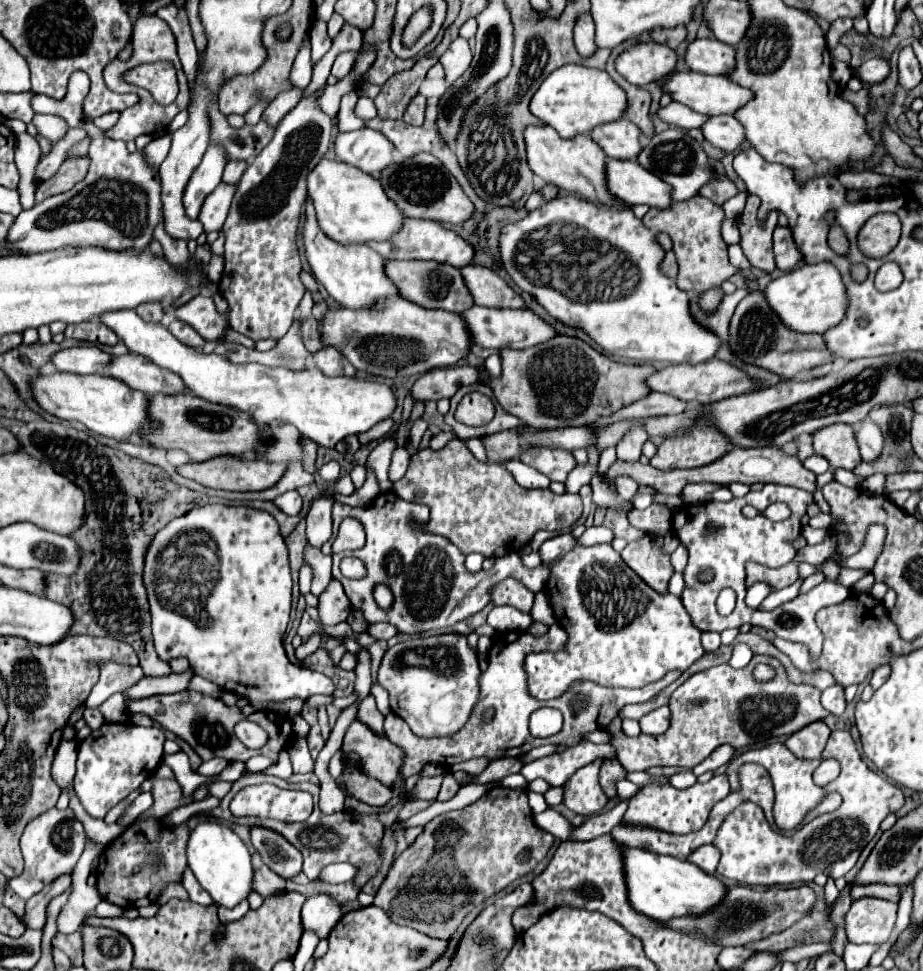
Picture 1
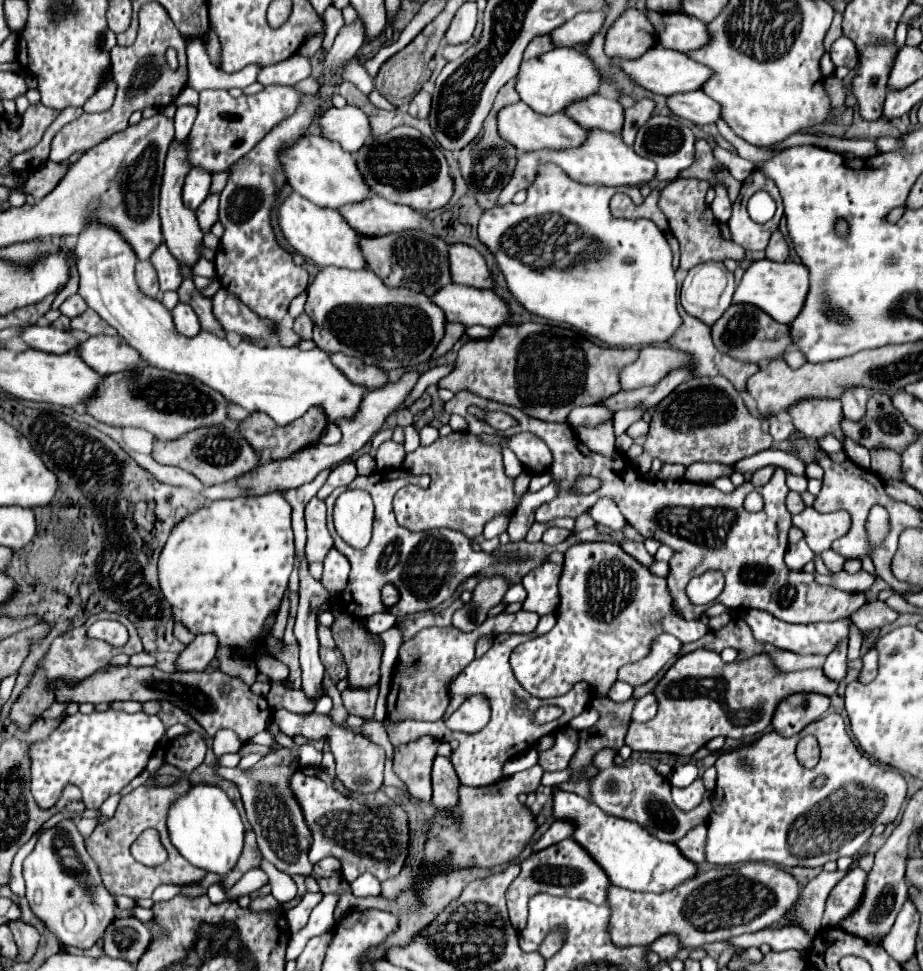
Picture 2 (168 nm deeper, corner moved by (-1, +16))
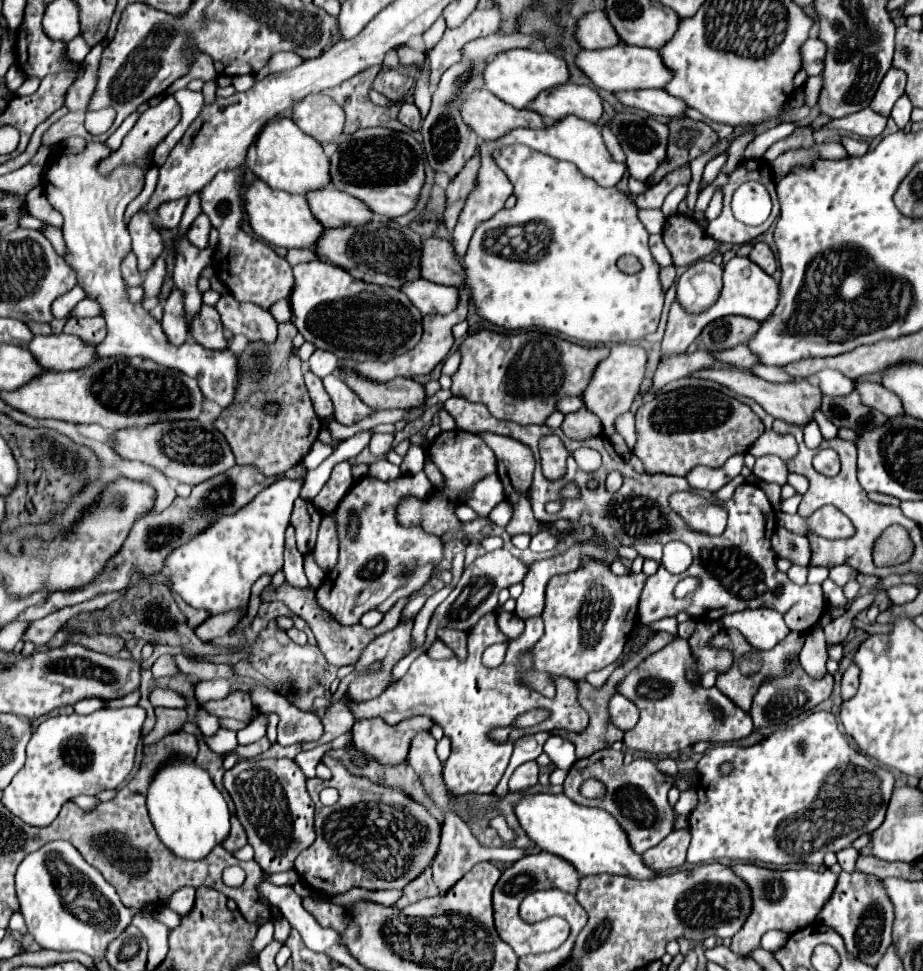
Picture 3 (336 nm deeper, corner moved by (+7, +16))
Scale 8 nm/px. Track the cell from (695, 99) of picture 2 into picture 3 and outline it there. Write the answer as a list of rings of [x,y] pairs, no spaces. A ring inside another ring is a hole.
[[[624,90],[614,92],[616,100],[624,106],[644,110],[652,116],[664,116],[664,118],[678,118],[684,114],[686,104],[682,100],[674,100],[674,96],[668,96],[664,90]]]

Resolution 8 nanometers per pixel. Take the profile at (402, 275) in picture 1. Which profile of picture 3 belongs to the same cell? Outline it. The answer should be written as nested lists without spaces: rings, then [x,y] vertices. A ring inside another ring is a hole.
[[[372,218],[370,222],[358,226],[324,228],[320,240],[314,244],[314,252],[318,260],[344,268],[356,280],[400,288],[402,282],[420,278],[420,244],[422,238],[408,226]]]

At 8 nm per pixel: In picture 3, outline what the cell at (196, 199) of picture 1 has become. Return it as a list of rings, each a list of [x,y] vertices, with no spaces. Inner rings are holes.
[[[174,200],[172,204],[164,204],[164,208],[158,208],[156,216],[152,218],[154,226],[160,230],[176,228],[180,224],[184,208],[186,208],[186,200]]]

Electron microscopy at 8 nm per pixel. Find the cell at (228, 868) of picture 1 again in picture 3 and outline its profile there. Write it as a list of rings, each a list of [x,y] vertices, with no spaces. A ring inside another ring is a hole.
[[[172,756],[152,776],[146,806],[150,820],[164,842],[176,856],[186,860],[200,860],[208,852],[222,844],[230,832],[230,812],[224,796],[214,786],[212,778],[204,768],[190,756]]]

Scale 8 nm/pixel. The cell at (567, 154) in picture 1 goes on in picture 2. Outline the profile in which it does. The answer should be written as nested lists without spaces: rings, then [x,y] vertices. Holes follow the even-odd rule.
[[[524,102],[510,104],[498,112],[498,132],[506,142],[514,144],[518,148],[518,152],[536,152],[536,150],[544,150],[544,148],[568,150],[568,148],[582,146],[584,140],[588,138],[588,132],[574,120],[568,120],[566,114],[552,114],[552,116],[538,114]]]

